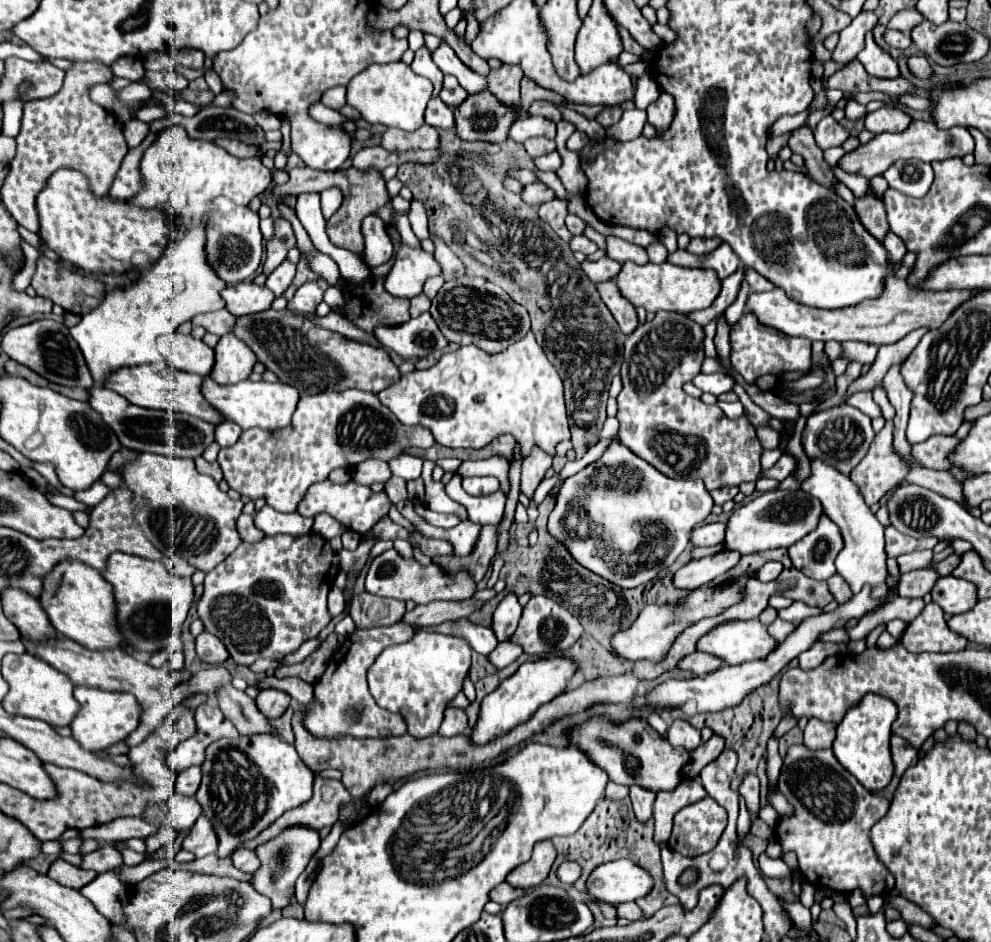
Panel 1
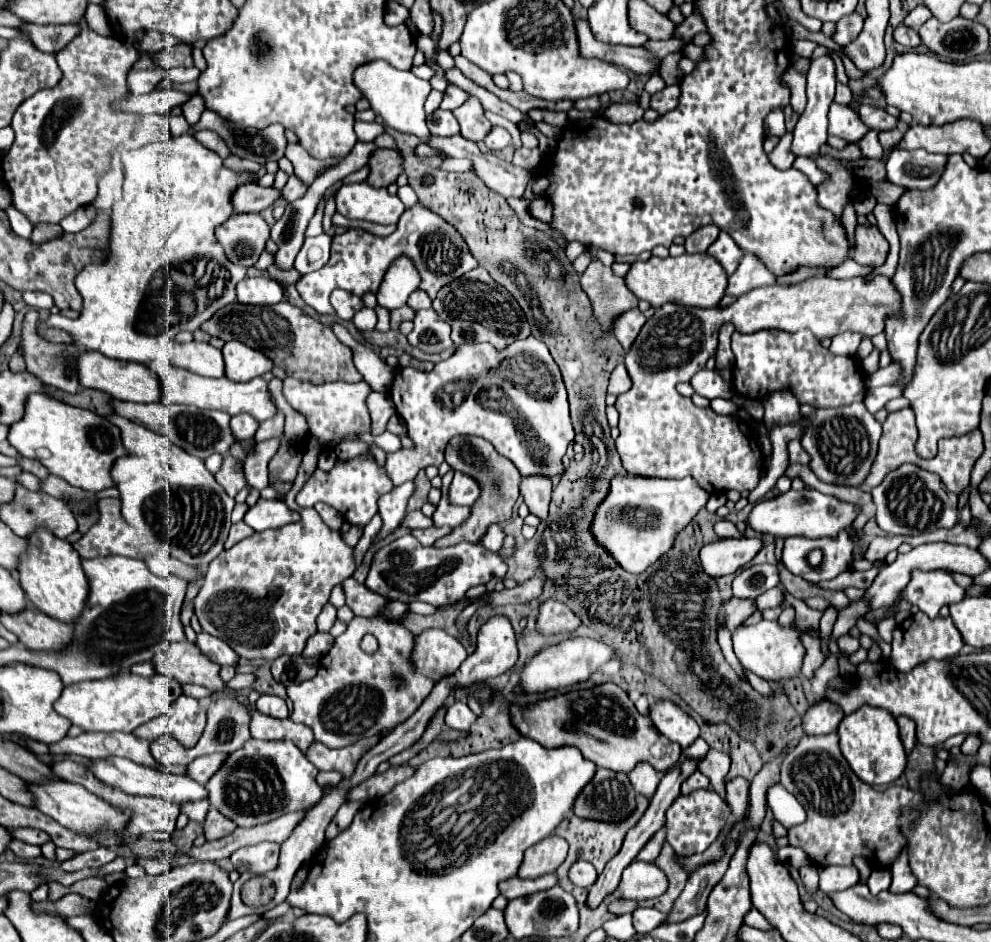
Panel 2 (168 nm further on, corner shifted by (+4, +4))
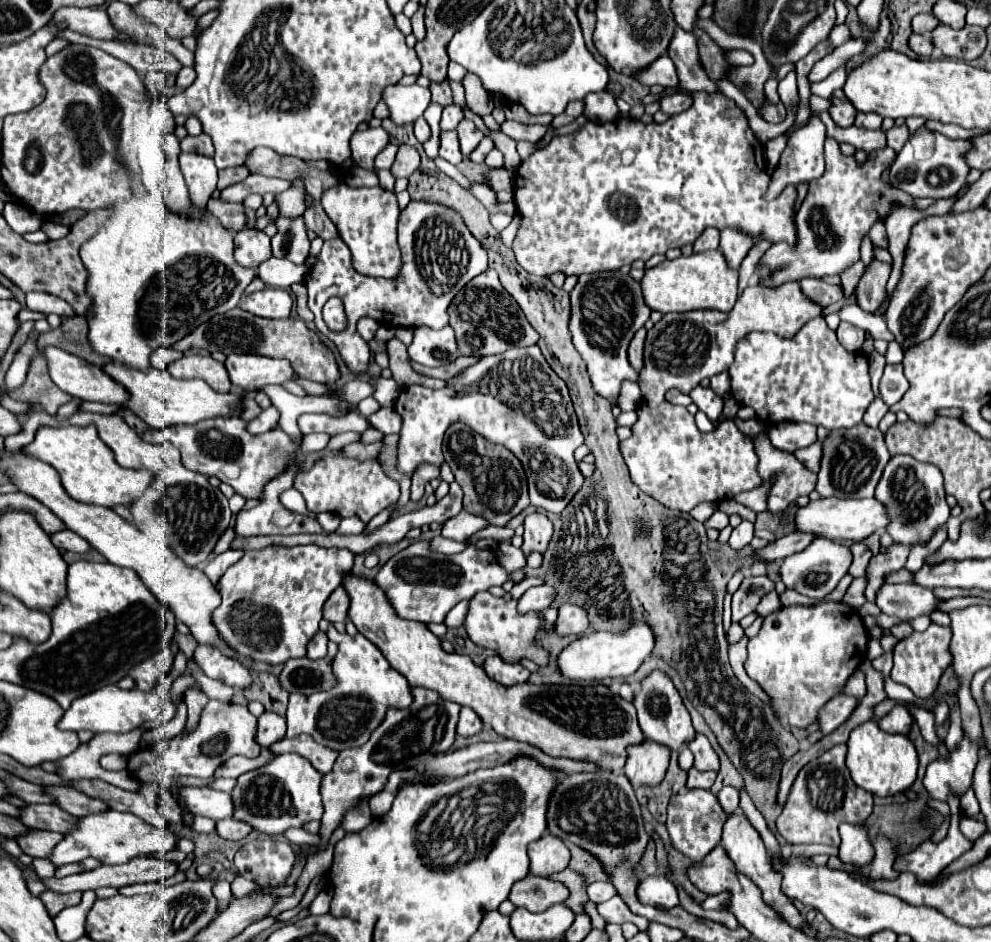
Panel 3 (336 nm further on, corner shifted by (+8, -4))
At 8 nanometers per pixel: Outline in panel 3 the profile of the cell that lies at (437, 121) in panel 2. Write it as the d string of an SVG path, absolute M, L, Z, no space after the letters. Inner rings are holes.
M442 131L442 135L440 135L440 157L452 165L458 165L464 159L464 155L460 153L456 131L448 131L448 133Z

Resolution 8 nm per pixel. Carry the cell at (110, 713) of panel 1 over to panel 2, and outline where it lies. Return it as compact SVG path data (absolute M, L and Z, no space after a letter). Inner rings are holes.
M124 675L124 677L108 677L108 679L96 679L96 681L80 681L64 687L62 697L54 703L54 709L70 719L72 725L78 725L82 731L124 731L132 733L142 723L150 721L152 717L158 717L160 713L168 711L168 705L180 695L180 685L166 677L166 675L152 675L152 677L140 677L140 675Z

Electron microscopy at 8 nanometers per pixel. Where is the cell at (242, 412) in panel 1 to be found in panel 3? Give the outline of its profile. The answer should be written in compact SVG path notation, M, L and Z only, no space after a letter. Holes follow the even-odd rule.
M106 363L104 373L110 375L116 383L120 383L128 391L128 407L134 415L138 415L144 423L154 429L166 429L172 425L194 425L196 421L208 417L236 417L240 415L240 395L238 393L216 393L204 381L180 381L174 379L168 371L148 367L148 369L130 369L120 363Z

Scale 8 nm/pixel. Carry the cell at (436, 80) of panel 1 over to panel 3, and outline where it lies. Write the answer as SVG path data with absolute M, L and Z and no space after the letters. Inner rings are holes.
M420 117L420 119L414 121L414 135L416 135L416 139L418 139L420 143L428 141L428 137L430 137L430 127L428 127L428 123L424 121L424 117Z

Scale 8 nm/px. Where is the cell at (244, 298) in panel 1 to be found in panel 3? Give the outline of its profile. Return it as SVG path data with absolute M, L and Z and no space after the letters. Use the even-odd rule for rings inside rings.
M266 287L264 291L256 291L240 301L240 307L256 317L264 319L286 319L292 311L292 297L284 289Z

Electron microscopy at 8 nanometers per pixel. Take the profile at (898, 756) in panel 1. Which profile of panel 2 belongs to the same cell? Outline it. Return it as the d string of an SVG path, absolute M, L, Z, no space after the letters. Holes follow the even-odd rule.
M898 717L896 721L898 721L898 729L900 729L900 739L902 739L904 751L906 751L906 755L910 755L912 749L916 747L916 735L914 735L912 719L908 719L908 717Z

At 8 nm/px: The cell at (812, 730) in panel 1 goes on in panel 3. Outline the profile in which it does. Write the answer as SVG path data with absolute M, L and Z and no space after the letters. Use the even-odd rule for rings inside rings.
M842 695L836 697L832 701L828 701L828 705L824 705L824 709L820 709L820 729L824 735L836 731L856 709L858 699L850 697L850 695Z

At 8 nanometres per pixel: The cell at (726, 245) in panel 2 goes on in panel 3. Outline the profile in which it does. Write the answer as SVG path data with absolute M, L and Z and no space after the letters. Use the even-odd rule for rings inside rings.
M724 229L722 231L722 241L720 241L720 249L726 255L726 261L732 269L738 269L742 259L746 257L746 253L752 247L752 237L742 233L740 229Z

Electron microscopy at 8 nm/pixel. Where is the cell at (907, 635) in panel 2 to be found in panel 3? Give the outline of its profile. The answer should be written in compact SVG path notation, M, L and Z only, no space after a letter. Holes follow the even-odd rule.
M930 625L924 633L912 633L910 637L902 639L896 649L894 649L894 667L892 667L892 681L906 685L916 697L920 699L928 699L934 689L938 687L938 679L940 675L946 671L946 667L952 663L952 655L950 655L950 629L940 627L940 625Z

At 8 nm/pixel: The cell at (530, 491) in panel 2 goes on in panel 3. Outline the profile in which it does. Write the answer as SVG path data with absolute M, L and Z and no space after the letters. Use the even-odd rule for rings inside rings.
M544 513L528 515L524 521L524 543L520 547L524 551L524 557L528 557L532 551L544 555L552 539L552 533L554 533L554 525Z

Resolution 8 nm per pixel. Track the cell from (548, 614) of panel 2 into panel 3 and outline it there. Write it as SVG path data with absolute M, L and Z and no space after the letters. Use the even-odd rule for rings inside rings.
M566 603L560 607L558 621L556 621L556 633L558 635L570 635L570 633L584 633L588 629L588 611Z

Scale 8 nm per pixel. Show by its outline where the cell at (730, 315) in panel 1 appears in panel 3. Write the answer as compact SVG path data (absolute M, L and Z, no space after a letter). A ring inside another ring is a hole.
M720 373L720 375L712 377L712 379L710 379L710 387L712 387L720 397L724 397L724 395L730 391L730 377L728 377L728 373Z

